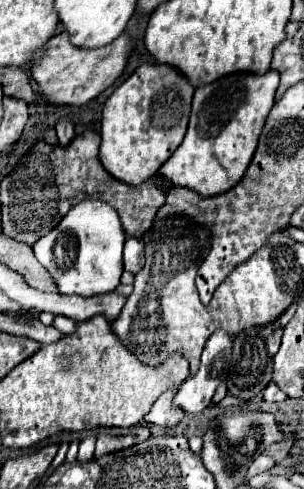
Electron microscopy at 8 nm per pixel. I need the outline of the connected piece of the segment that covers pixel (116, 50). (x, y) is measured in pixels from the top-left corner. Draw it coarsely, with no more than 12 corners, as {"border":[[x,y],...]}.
{"border":[[49,38],[29,70],[45,104],[83,106],[121,76],[133,44]]}

